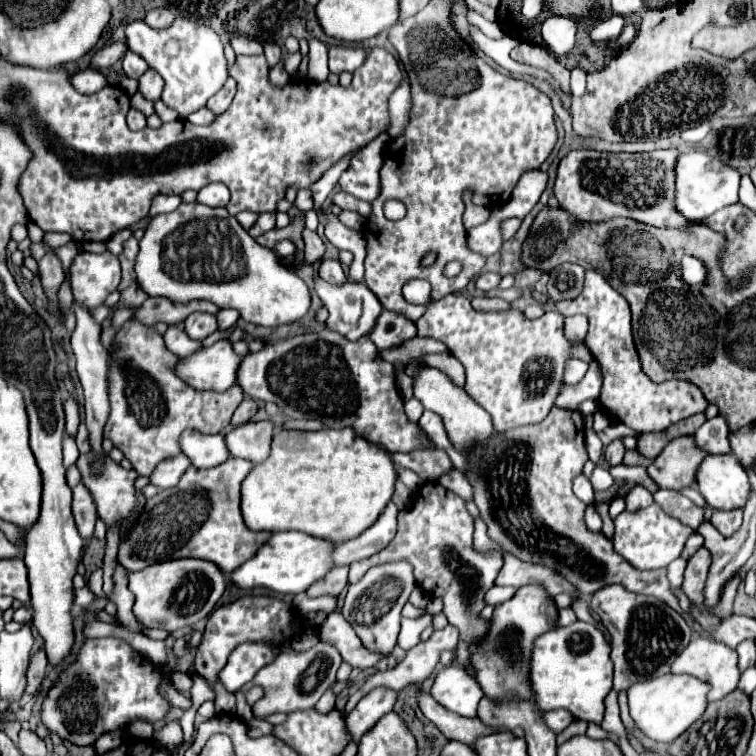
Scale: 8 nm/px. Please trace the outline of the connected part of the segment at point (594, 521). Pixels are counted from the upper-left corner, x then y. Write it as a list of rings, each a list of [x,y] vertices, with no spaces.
[[[588,504],[588,506],[586,506],[584,520],[586,520],[586,526],[588,526],[588,530],[594,530],[594,532],[598,532],[598,530],[602,528],[602,518],[600,518],[600,514],[596,512],[596,508],[594,508],[592,504]]]

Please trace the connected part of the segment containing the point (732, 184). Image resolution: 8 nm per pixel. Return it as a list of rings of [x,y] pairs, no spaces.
[[[684,152],[678,156],[676,166],[676,180],[674,180],[674,208],[678,214],[682,214],[688,220],[704,220],[712,216],[716,210],[736,204],[738,202],[738,186],[740,186],[740,174],[722,164],[720,160],[714,160],[706,152]]]

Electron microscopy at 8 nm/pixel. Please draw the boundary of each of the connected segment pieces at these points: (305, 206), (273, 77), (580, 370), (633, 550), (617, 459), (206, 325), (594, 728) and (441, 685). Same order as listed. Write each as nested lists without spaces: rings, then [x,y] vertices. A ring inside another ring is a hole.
[[[302,188],[302,190],[298,190],[298,198],[296,198],[296,208],[298,210],[302,210],[302,212],[308,212],[308,210],[312,210],[312,206],[314,206],[314,202],[312,202],[312,196],[308,194],[308,188]]]
[[[274,66],[270,72],[268,72],[268,76],[270,76],[270,82],[276,86],[286,86],[288,84],[288,80],[290,80],[290,76],[284,72],[284,68],[282,66]]]
[[[570,358],[566,362],[566,370],[564,370],[564,382],[570,382],[570,384],[576,384],[576,380],[580,380],[588,370],[588,364],[582,362],[582,360],[576,360],[576,358]]]
[[[652,504],[648,508],[628,512],[624,510],[616,520],[616,534],[614,534],[614,550],[636,570],[656,570],[668,566],[672,560],[676,560],[684,548],[686,538],[694,532],[686,528],[680,520],[668,516],[658,504]]]
[[[616,438],[614,442],[610,442],[610,444],[606,446],[604,458],[606,458],[606,462],[608,462],[610,466],[616,466],[616,464],[622,464],[624,452],[626,452],[626,448],[624,448],[624,444],[622,444],[622,438]]]
[[[194,312],[186,318],[184,322],[186,326],[186,334],[192,338],[192,340],[204,340],[206,336],[210,336],[212,332],[218,330],[218,324],[216,324],[216,316],[214,314],[204,314],[204,312]]]
[[[589,723],[588,724],[586,735],[588,737],[593,738],[593,739],[610,738],[614,742],[618,741],[618,736],[616,734],[603,731],[603,729],[599,728],[599,725],[594,724],[594,723]]]
[[[450,666],[442,668],[436,674],[430,694],[446,710],[474,718],[478,700],[482,698],[482,688],[476,680],[470,680],[470,676],[462,672],[462,668]]]

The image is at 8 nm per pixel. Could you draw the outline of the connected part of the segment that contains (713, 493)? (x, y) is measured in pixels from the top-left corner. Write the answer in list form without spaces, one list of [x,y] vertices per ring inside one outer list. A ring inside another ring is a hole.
[[[710,454],[696,470],[696,486],[706,504],[716,510],[742,508],[748,500],[748,476],[734,456]]]

